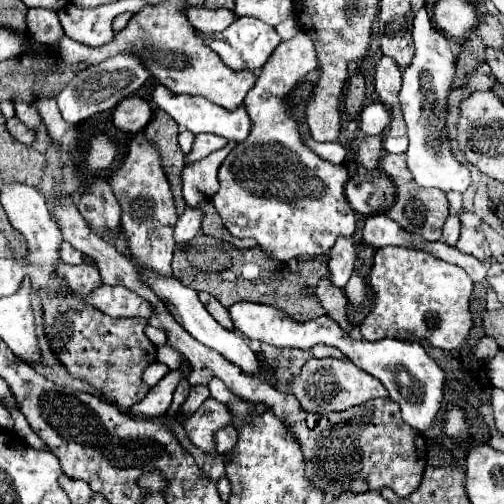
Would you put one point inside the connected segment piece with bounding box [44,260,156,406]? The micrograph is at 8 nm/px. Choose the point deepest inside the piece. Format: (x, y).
(111, 353)

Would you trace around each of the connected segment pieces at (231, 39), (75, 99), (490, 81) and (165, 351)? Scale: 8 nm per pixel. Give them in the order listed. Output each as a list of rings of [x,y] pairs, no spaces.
[[[236,18],[224,32],[212,34],[212,38],[208,38],[202,30],[194,32],[196,36],[200,36],[200,40],[204,40],[204,44],[208,48],[212,48],[214,52],[218,52],[218,56],[224,60],[226,66],[230,66],[232,70],[260,70],[268,56],[276,50],[276,46],[280,44],[280,36],[274,30],[274,26],[268,26],[264,22],[260,22],[258,18]]]
[[[124,52],[124,54],[112,56],[112,58],[106,58],[104,62],[96,64],[96,66],[88,66],[86,70],[78,72],[72,78],[72,82],[56,96],[60,114],[64,116],[64,120],[68,120],[72,124],[80,124],[80,122],[88,120],[92,114],[116,108],[116,104],[120,100],[130,98],[148,78],[150,78],[148,68],[144,66],[142,58],[134,52]]]
[[[480,64],[478,70],[470,76],[466,86],[468,86],[470,92],[480,92],[480,90],[492,90],[494,84],[496,84],[496,78],[492,78],[490,66],[488,64]]]
[[[168,344],[158,348],[158,356],[160,356],[160,362],[164,362],[170,370],[176,370],[184,360],[182,354],[176,354],[176,350],[172,350],[172,346],[168,346]]]

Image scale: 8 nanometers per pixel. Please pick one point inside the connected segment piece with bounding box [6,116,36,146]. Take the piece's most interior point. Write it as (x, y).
(14, 126)

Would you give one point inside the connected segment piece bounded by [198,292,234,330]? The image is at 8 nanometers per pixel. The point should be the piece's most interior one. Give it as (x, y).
(219, 313)

